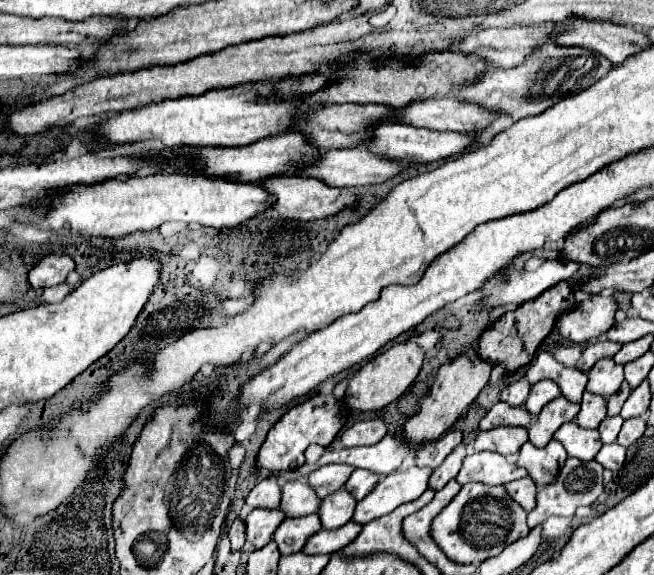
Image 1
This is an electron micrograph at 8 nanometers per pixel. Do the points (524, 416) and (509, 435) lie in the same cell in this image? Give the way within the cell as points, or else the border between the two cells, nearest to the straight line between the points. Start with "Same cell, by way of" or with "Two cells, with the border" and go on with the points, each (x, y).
Two cells, with the border (479, 431), (491, 430), (492, 428), (497, 428), (498, 426), (517, 426), (526, 428)

